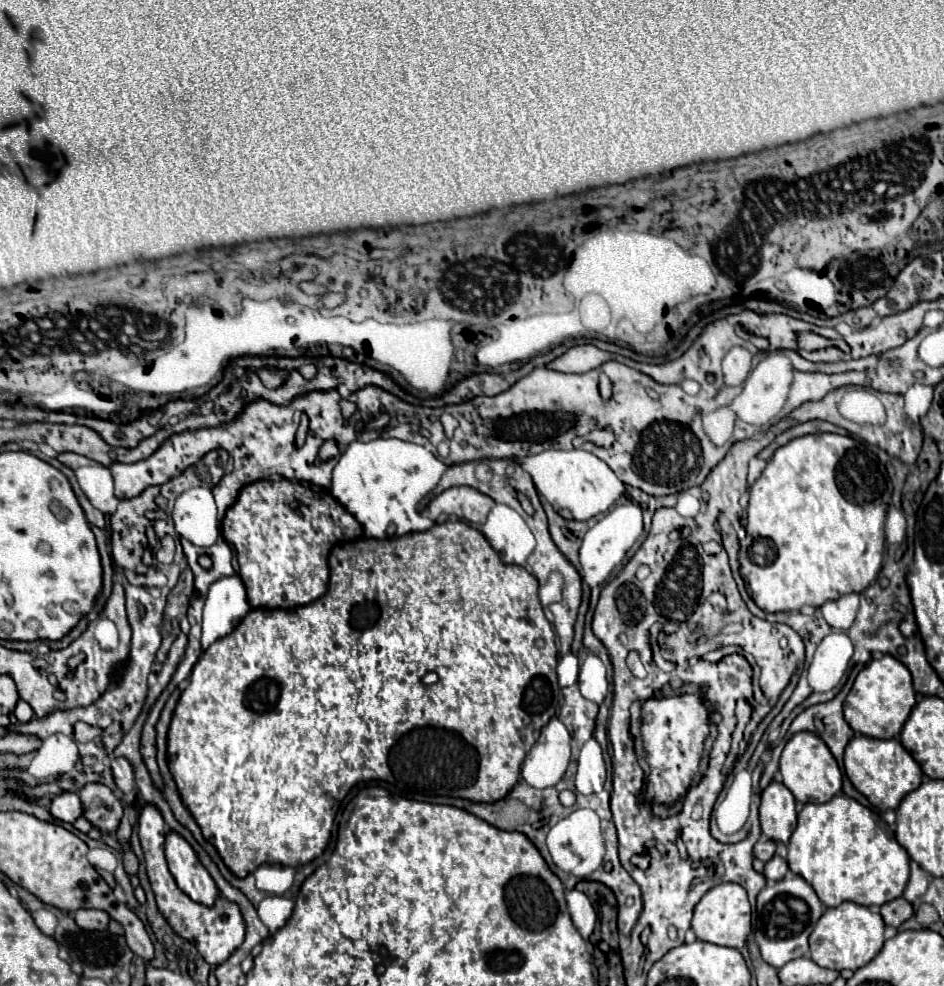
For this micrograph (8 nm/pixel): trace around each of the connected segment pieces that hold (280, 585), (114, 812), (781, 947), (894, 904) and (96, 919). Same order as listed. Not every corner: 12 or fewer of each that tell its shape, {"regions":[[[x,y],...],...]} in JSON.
{"regions":[[[291,480],[241,488],[221,532],[251,608],[325,594],[361,524]],[[105,784],[79,790],[83,816],[115,832],[123,804]],[[801,876],[757,896],[755,940],[781,968],[807,956],[825,906]],[[899,896],[881,906],[887,926],[899,928],[913,916],[913,904]],[[79,908],[73,918],[85,930],[105,930],[105,910]]]}

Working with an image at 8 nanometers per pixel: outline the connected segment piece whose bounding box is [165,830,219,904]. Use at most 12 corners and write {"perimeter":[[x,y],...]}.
{"perimeter":[[169,830],[165,856],[177,886],[213,904],[217,886],[191,844]]}

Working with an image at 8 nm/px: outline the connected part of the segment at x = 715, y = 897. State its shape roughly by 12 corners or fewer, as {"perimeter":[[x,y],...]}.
{"perimeter":[[735,882],[713,886],[695,906],[699,940],[741,950],[751,906]]}

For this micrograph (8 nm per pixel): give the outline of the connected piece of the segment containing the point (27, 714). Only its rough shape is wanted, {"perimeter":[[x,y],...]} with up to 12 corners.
{"perimeter":[[19,700],[13,714],[19,722],[29,722],[35,716],[25,700]]}

